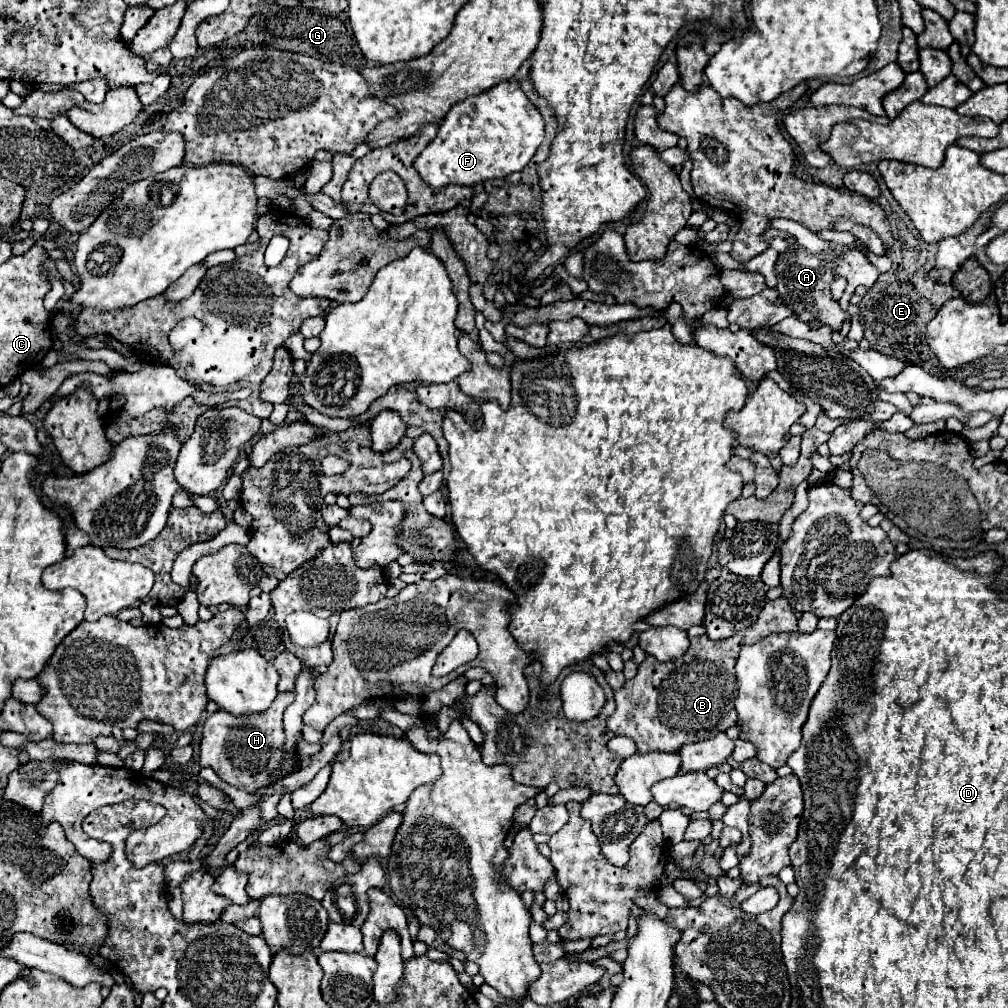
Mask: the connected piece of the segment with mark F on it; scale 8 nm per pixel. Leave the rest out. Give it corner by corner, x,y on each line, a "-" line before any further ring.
500,82
498,86
478,96
470,96
464,102
458,102
446,114
446,120
440,122
436,138
414,160
414,168
420,174
420,178
432,188
446,188
452,184
474,186
490,178
506,178
512,172
520,172
532,160
542,140
544,140
544,118
540,116
540,112
534,108
534,104
526,98
526,94
520,88
512,90
510,82

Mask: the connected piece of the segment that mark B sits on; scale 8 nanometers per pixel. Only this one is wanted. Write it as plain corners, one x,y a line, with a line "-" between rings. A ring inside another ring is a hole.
780,596
778,600
764,606
760,618
730,636
728,640
712,642
708,636
692,638
690,648
678,660
658,662
654,656
638,666
638,674
626,680
624,688
614,694
616,712
606,720
607,727
616,736
628,736
636,742
638,752
678,752
684,744
694,744
708,740
726,728
736,724
734,700
738,694
734,664
746,644
756,644
772,632
796,632
796,614
788,600
-
662,688
662,712
658,706
658,694

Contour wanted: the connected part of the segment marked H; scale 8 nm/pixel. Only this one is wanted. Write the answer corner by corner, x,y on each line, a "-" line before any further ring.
278,694
266,712
250,716
234,716
230,712
218,710
210,714
204,722
202,744
200,744
200,766
212,768
224,782
238,790
258,790
270,784
272,774
280,770
284,760
284,726
282,712
294,702
294,694

